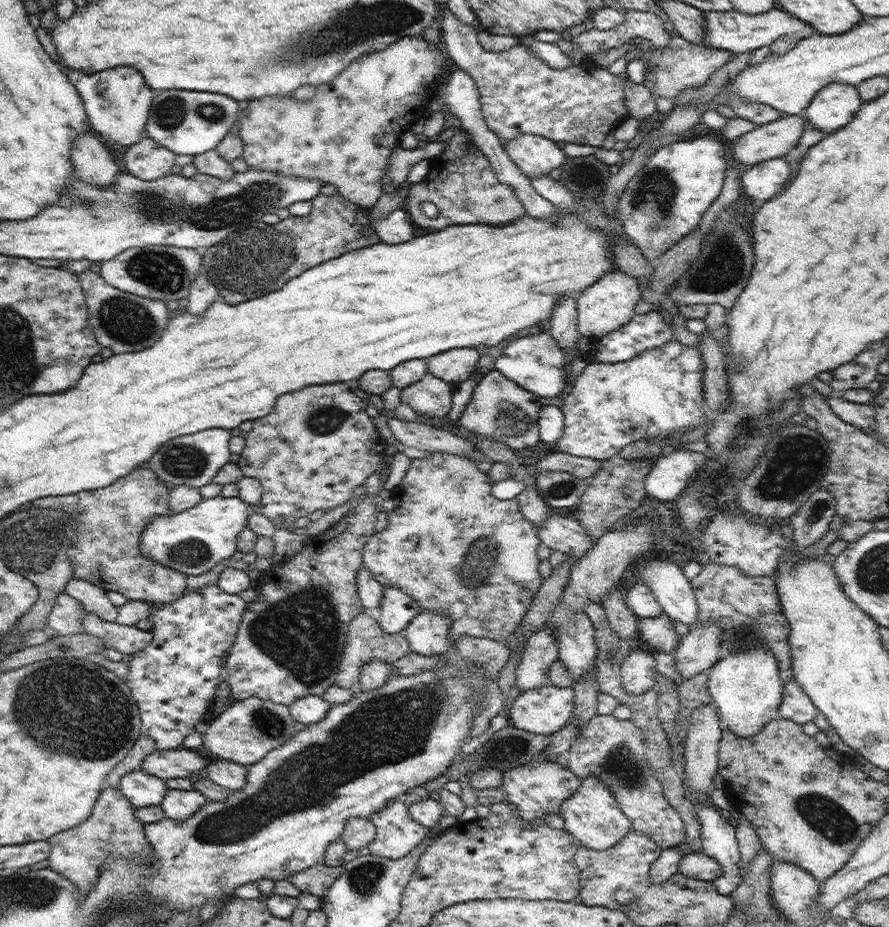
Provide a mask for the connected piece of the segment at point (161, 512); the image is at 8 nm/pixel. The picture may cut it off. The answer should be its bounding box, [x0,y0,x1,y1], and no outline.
[30,465,188,604]

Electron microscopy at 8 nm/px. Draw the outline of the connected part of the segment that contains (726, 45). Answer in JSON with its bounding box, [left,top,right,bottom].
[704,7,816,54]

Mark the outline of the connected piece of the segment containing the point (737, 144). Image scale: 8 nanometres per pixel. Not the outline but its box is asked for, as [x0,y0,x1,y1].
[732,114,807,168]

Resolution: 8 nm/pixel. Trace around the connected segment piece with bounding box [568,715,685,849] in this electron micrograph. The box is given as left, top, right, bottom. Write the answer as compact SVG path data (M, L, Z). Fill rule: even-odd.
M597 715L586 723L570 746L568 769L580 780L590 775L598 777L614 793L633 830L645 834L660 848L684 845L685 824L678 811L666 800L662 784L650 768L647 750L643 732L636 723L630 719L618 720L612 715Z

